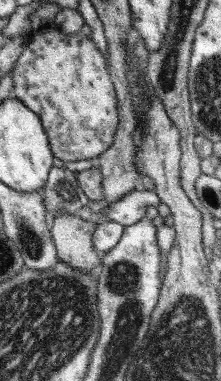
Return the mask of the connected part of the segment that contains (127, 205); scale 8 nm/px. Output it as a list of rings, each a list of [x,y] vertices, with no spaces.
[[[136,188],[135,191],[126,195],[121,201],[112,203],[104,211],[110,221],[119,223],[126,227],[135,225],[141,221],[149,206],[161,206],[162,199],[154,190],[148,191],[141,188]]]

